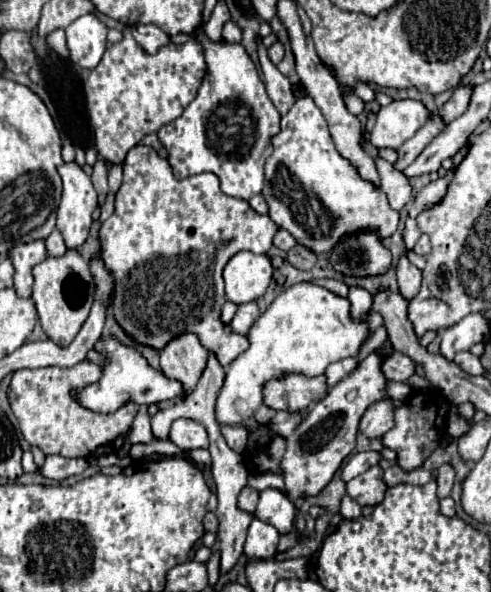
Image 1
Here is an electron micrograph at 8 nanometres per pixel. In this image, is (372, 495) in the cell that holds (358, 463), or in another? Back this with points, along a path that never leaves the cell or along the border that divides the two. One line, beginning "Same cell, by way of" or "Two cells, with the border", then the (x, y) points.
Two cells, with the border (345, 484), (370, 469), (370, 467), (378, 464)

